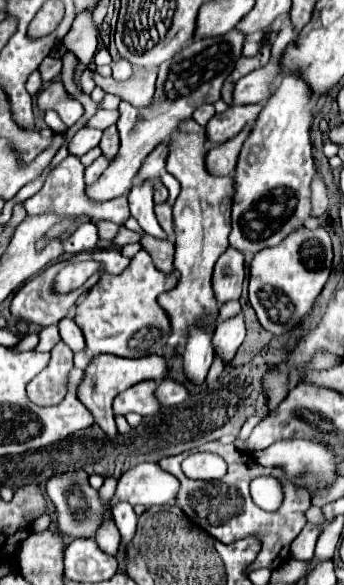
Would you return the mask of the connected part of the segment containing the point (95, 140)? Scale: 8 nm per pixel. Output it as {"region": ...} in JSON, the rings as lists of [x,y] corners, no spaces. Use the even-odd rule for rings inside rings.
{"region":[[[82,127],[82,129],[74,135],[74,139],[70,141],[68,151],[70,151],[72,155],[80,157],[80,155],[88,153],[92,147],[96,147],[96,145],[100,143],[100,137],[102,137],[102,131],[98,131],[96,127]]]}

